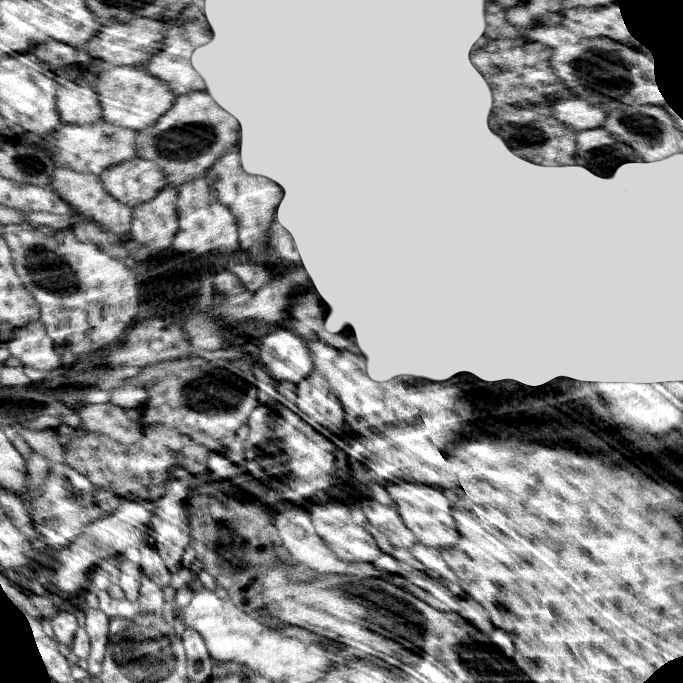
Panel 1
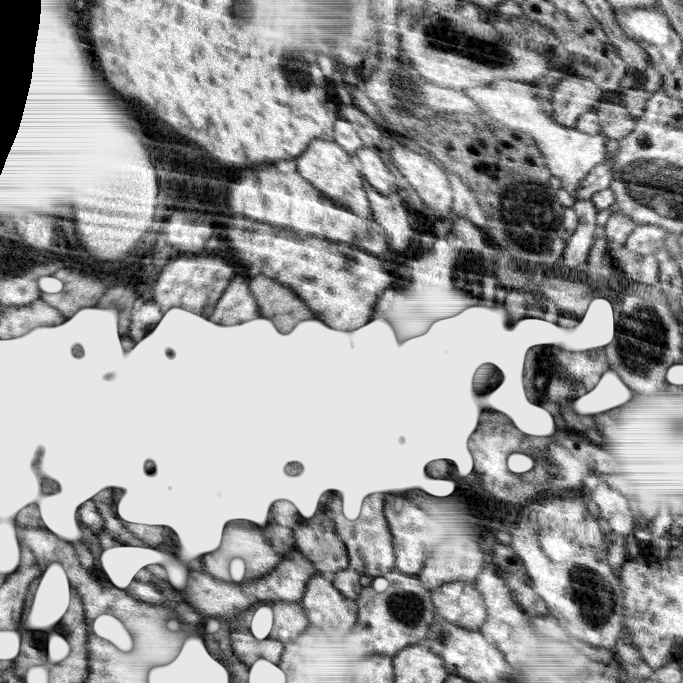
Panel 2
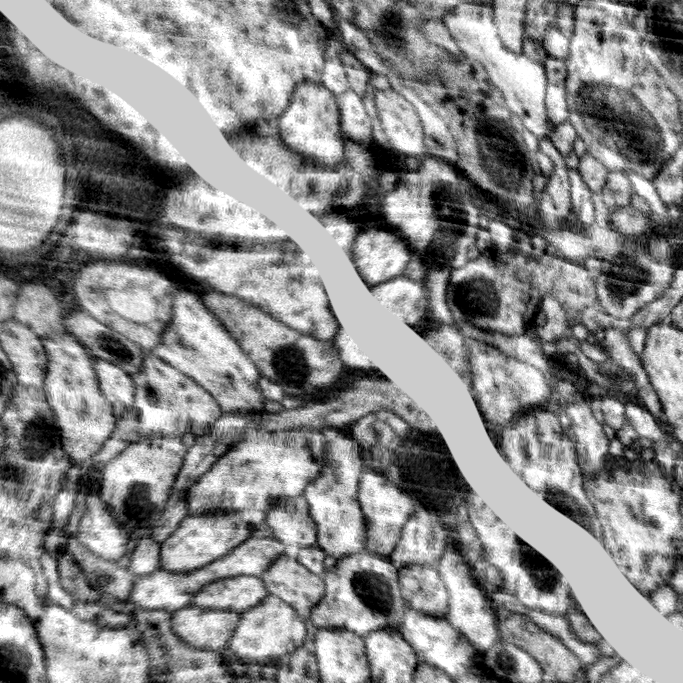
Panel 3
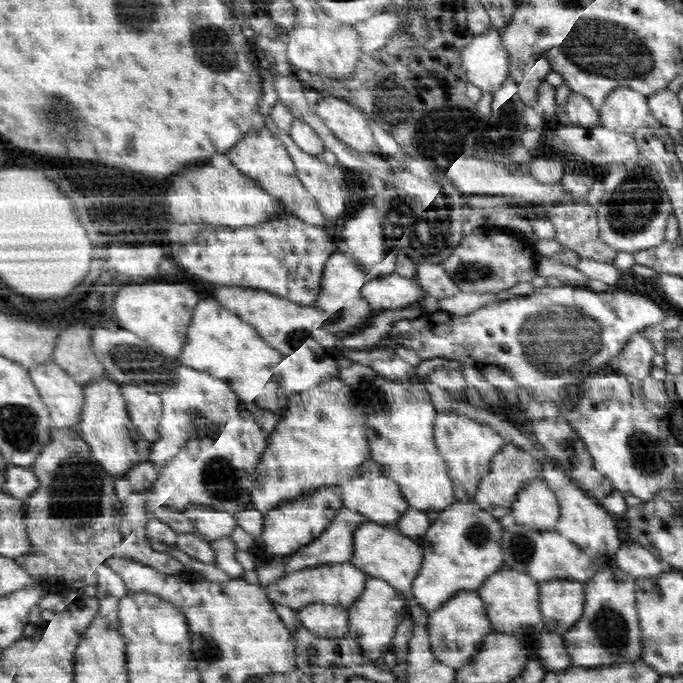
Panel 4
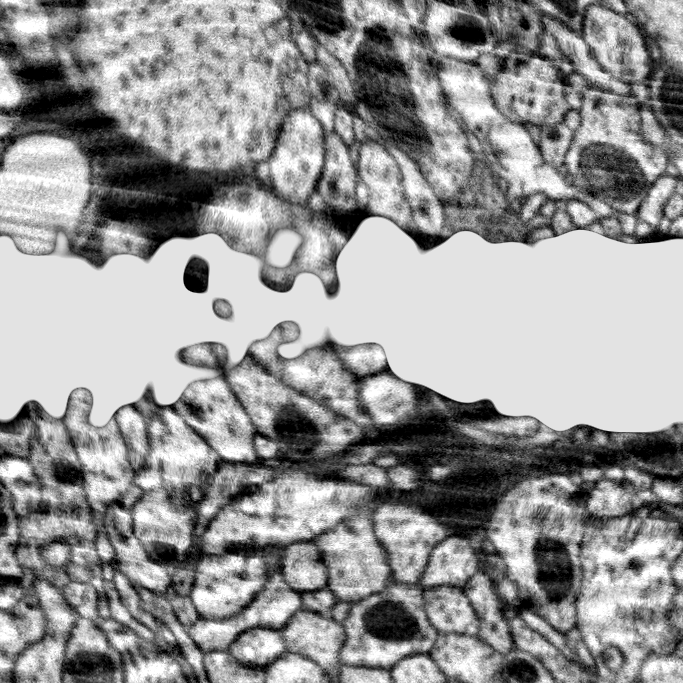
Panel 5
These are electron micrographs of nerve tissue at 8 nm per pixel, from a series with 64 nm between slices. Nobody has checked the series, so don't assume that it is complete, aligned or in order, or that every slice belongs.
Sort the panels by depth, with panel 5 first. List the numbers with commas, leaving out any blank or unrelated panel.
5, 1, 3, 2, 4

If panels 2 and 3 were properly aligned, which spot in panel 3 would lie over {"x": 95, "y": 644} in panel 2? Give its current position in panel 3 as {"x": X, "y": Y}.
{"x": 51, "y": 669}

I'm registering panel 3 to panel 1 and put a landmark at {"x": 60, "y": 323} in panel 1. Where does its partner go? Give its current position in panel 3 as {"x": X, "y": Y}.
{"x": 564, "y": 455}

